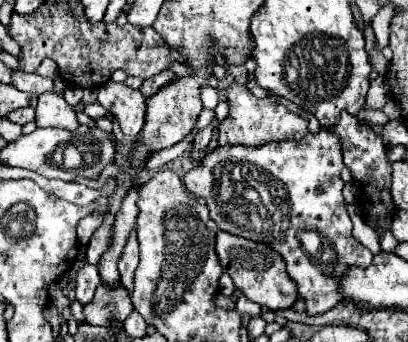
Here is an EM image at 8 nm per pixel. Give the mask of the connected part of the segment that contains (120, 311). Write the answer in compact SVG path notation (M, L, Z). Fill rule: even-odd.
M99 286L95 292L95 298L83 306L83 316L87 324L95 324L95 326L109 326L109 320L115 318L123 324L123 320L133 312L133 304L129 294L125 292L123 286L107 288L107 286Z

